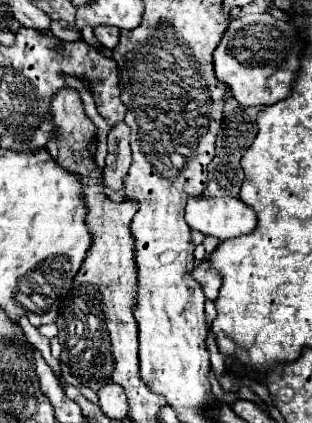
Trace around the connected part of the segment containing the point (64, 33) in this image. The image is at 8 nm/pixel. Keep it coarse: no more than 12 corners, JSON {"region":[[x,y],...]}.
{"region":[[52,22],[52,34],[64,42],[74,42],[80,32],[62,28],[58,22]]}

